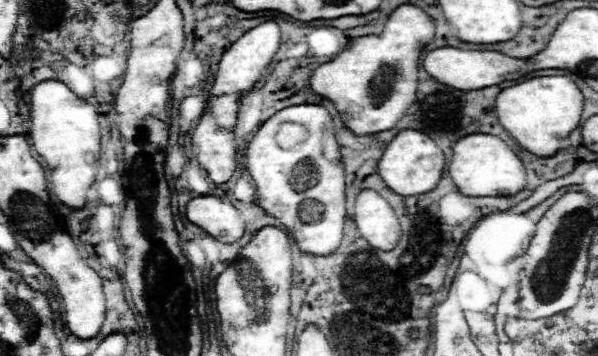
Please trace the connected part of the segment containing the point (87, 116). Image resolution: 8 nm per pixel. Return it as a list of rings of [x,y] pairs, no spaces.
[[[42,81],[32,89],[32,141],[38,155],[50,167],[52,193],[72,209],[86,205],[86,193],[96,179],[96,159],[100,151],[98,109],[74,95],[60,81]]]

